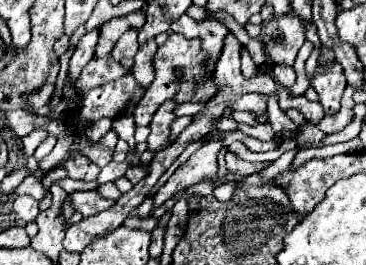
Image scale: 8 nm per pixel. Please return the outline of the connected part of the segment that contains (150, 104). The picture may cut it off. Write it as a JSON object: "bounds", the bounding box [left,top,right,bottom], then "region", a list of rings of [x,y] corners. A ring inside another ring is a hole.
{"bounds":[135,34,219,126],"region":[[[169,34],[167,42],[163,46],[159,46],[153,56],[155,80],[147,88],[143,102],[139,102],[139,106],[135,108],[137,126],[149,126],[155,110],[165,100],[173,100],[177,104],[185,104],[185,102],[203,104],[203,102],[211,100],[219,92],[219,86],[213,82],[213,72],[207,68],[207,60],[209,60],[209,56],[203,52],[199,38],[185,38],[183,34]],[[179,68],[181,68],[181,74],[177,74]]]}

